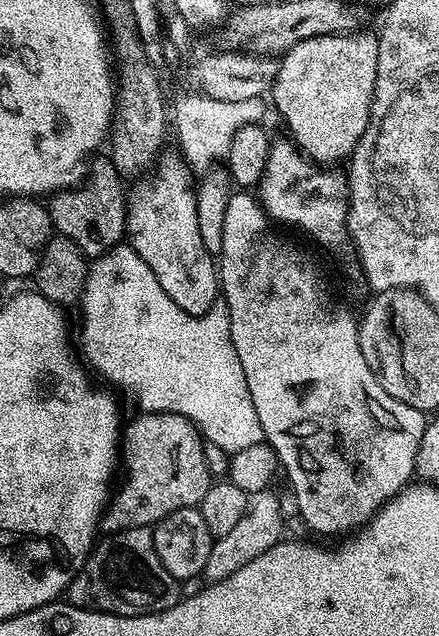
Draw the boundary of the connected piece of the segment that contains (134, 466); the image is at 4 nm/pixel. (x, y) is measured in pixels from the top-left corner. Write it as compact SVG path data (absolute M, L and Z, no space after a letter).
M140 412L136 416L121 431L120 460L126 476L101 513L99 527L106 534L153 527L174 510L199 507L212 483L203 454L204 438L184 415Z

